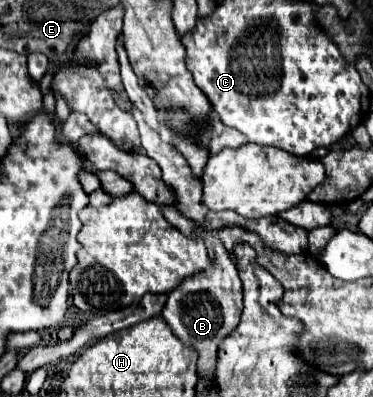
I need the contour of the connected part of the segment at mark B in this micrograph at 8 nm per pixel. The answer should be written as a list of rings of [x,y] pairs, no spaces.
[[[196,224],[192,230],[204,238],[204,242],[208,246],[208,254],[214,264],[208,270],[182,280],[182,284],[178,288],[174,288],[174,292],[168,294],[166,306],[162,310],[162,318],[168,322],[172,332],[182,342],[188,342],[198,352],[198,374],[202,374],[202,372],[212,374],[216,370],[218,344],[222,342],[224,336],[228,336],[236,328],[236,324],[240,320],[242,282],[238,278],[238,268],[232,262],[228,250],[220,242],[220,238],[216,238],[214,234],[200,232],[200,228],[196,228]]]

